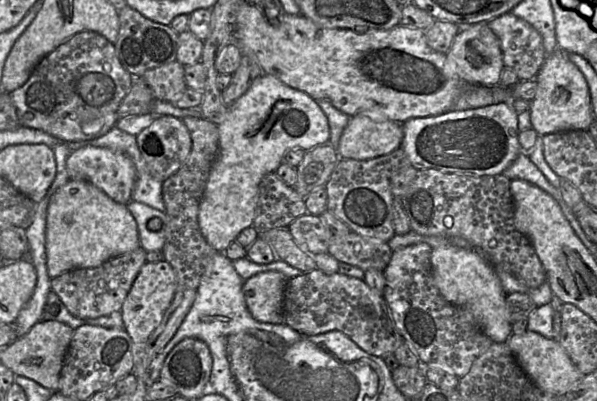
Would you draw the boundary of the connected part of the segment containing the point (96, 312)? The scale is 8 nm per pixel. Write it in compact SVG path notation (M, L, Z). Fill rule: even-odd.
M139 247L99 267L70 270L51 280L51 290L58 295L68 311L79 319L95 319L121 311L138 273L147 262L146 255L147 252Z

